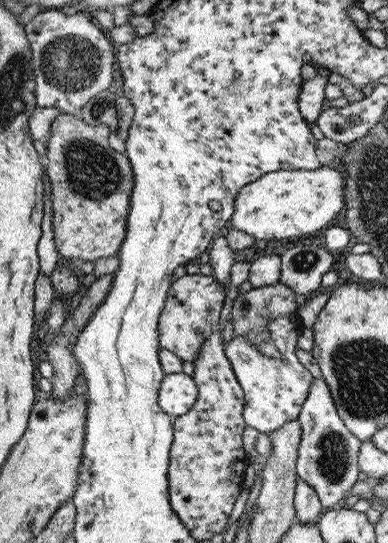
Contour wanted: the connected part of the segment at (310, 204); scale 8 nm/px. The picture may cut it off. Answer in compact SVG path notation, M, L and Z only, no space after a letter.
M330 165L314 170L279 170L263 174L238 190L231 224L254 240L278 240L312 234L327 225L345 207L345 180Z

